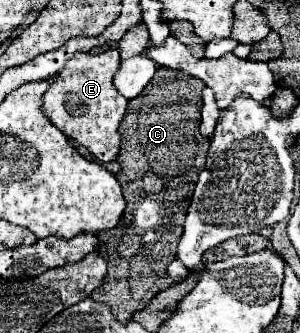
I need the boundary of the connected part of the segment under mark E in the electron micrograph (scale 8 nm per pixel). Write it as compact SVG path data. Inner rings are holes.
M109 48L101 54L77 52L65 68L51 78L49 90L43 94L43 114L67 136L85 146L99 162L111 162L119 154L119 124L125 118L127 98L113 86L113 76L119 68L119 50Z

